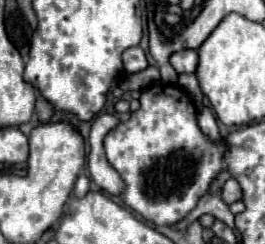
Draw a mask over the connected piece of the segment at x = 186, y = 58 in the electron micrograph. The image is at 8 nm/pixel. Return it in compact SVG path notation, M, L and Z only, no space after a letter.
M192 49L174 53L174 55L170 57L170 63L172 63L172 67L174 67L178 73L196 73L198 53L192 51Z

